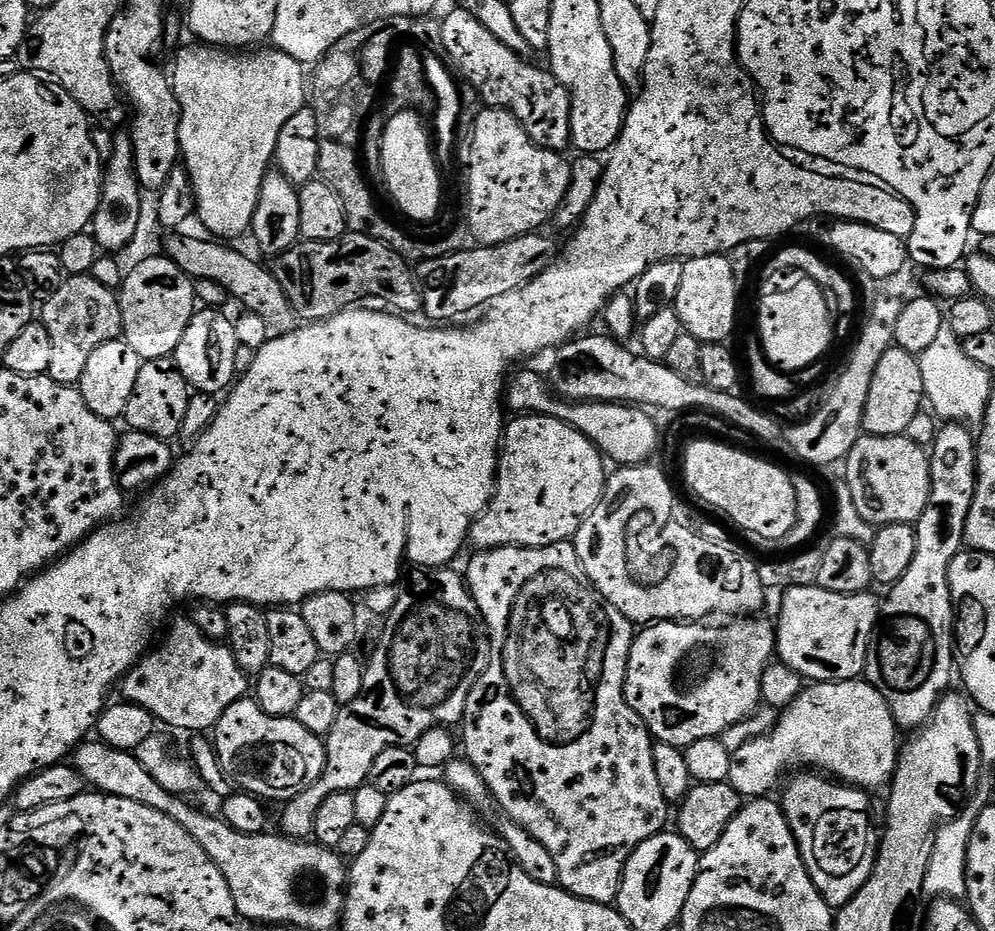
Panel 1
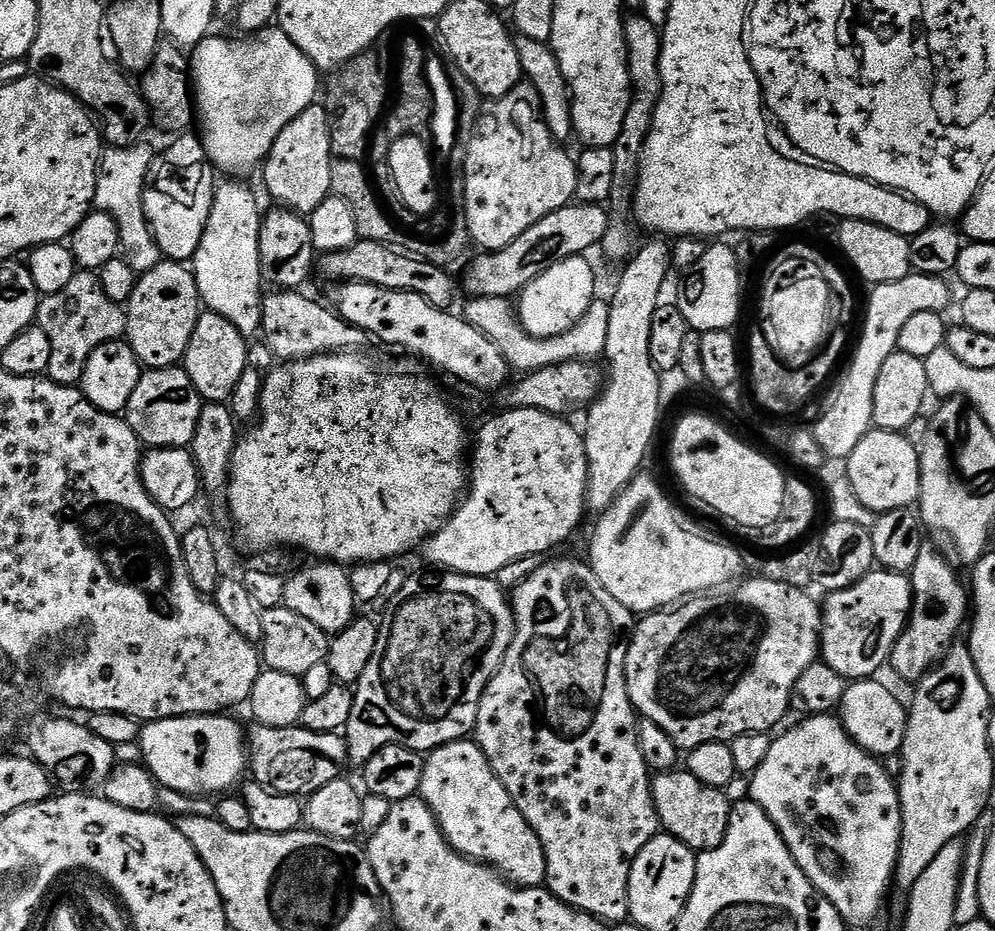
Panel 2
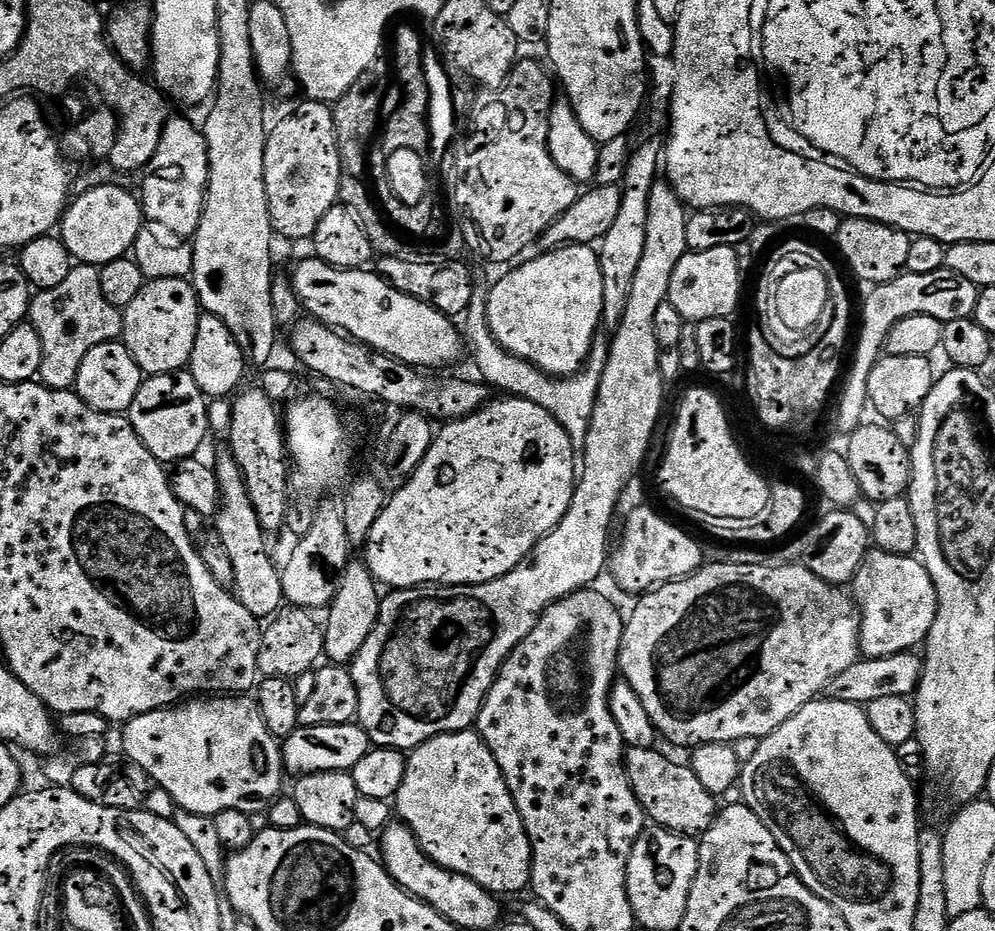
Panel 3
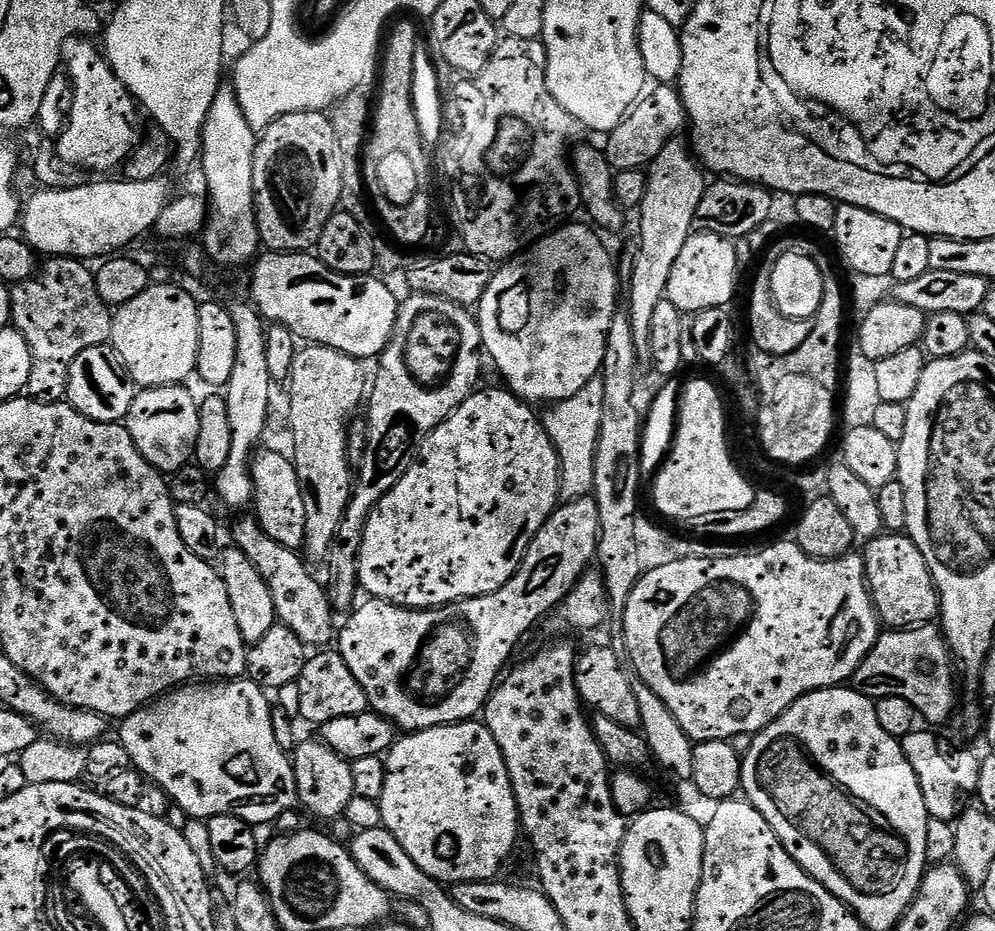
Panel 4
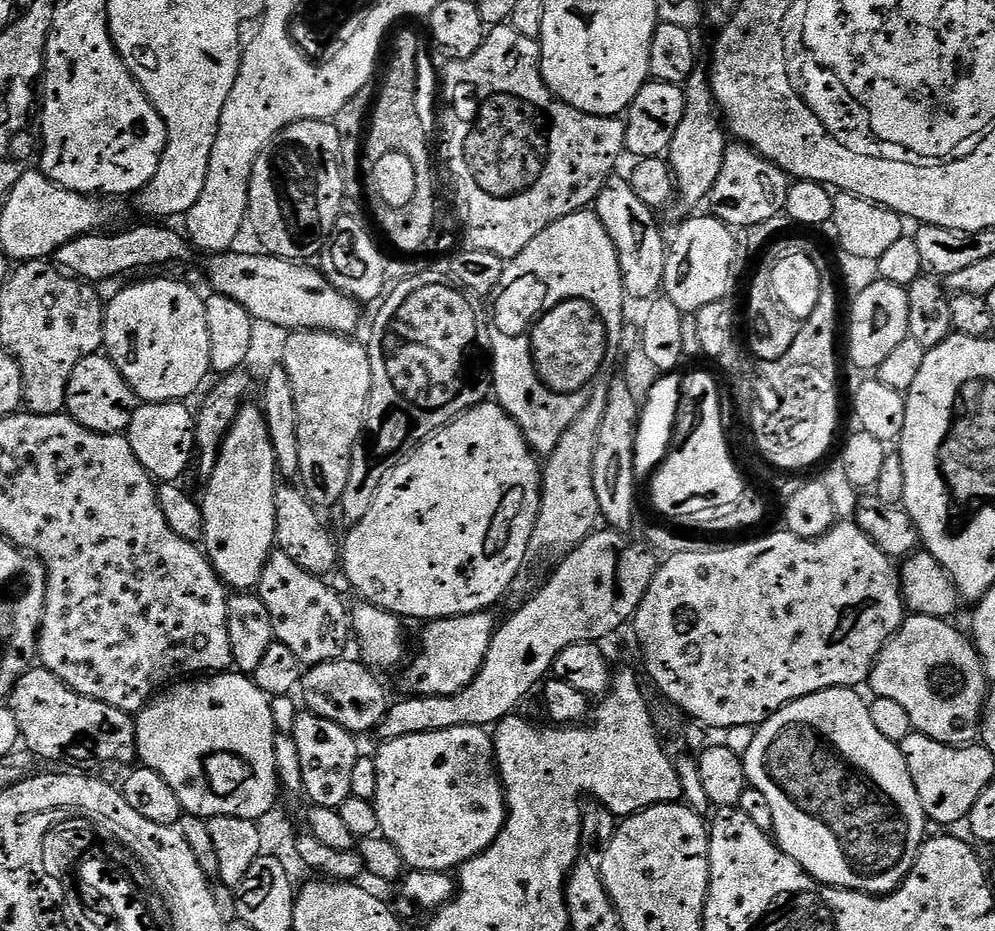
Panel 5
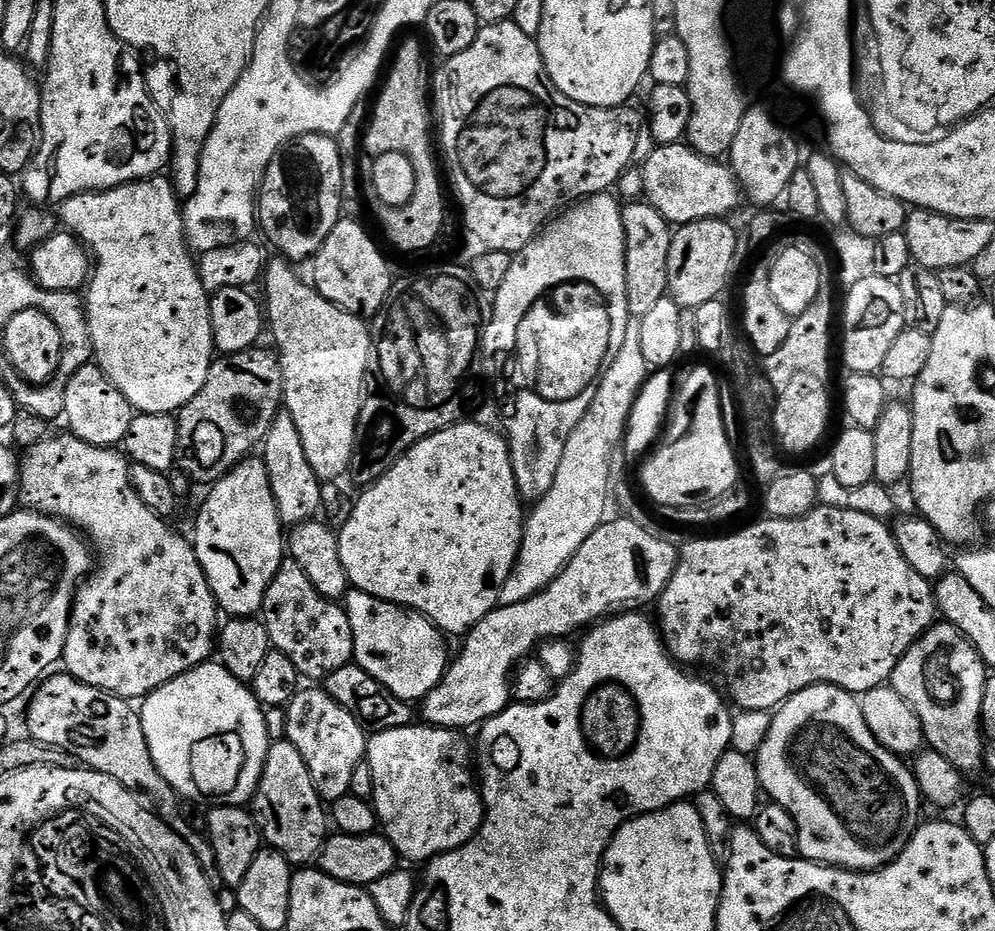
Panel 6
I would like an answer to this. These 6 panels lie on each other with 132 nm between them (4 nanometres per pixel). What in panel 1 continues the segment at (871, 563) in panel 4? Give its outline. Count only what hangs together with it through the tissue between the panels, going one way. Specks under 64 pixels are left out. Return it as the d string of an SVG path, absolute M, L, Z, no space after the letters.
M816 584L787 589L783 593L784 601L780 604L780 621L777 619L774 624L776 630L776 656L778 657L779 663L786 665L790 670L794 670L801 678L808 682L857 679L863 673L865 662L868 661L868 647L872 645L872 637L876 635L876 625L879 624L882 615L881 601L876 601L872 595L873 593L871 591L855 592L854 594L834 594L830 590L821 588Z

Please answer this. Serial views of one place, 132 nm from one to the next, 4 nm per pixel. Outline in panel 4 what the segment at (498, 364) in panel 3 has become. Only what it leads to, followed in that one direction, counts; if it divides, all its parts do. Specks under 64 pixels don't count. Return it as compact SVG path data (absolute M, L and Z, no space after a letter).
M597 378L586 382L578 394L545 407L542 423L550 442L554 442L560 459L560 494L565 501L580 500L594 489L594 466L598 450L598 434L602 430L602 402L604 382Z

